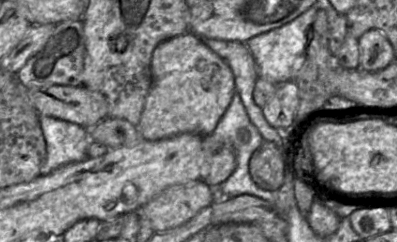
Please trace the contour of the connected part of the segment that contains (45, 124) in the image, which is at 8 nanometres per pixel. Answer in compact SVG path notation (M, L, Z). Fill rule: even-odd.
M39 115L39 122L46 143L46 160L40 175L88 158L87 149L91 142L88 130L46 115Z

